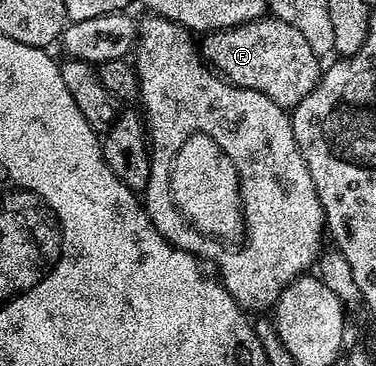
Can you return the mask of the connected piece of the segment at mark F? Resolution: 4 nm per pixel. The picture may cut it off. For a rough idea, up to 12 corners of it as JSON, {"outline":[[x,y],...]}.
{"outline":[[263,16],[201,39],[234,86],[298,106],[322,79],[304,32]]}

